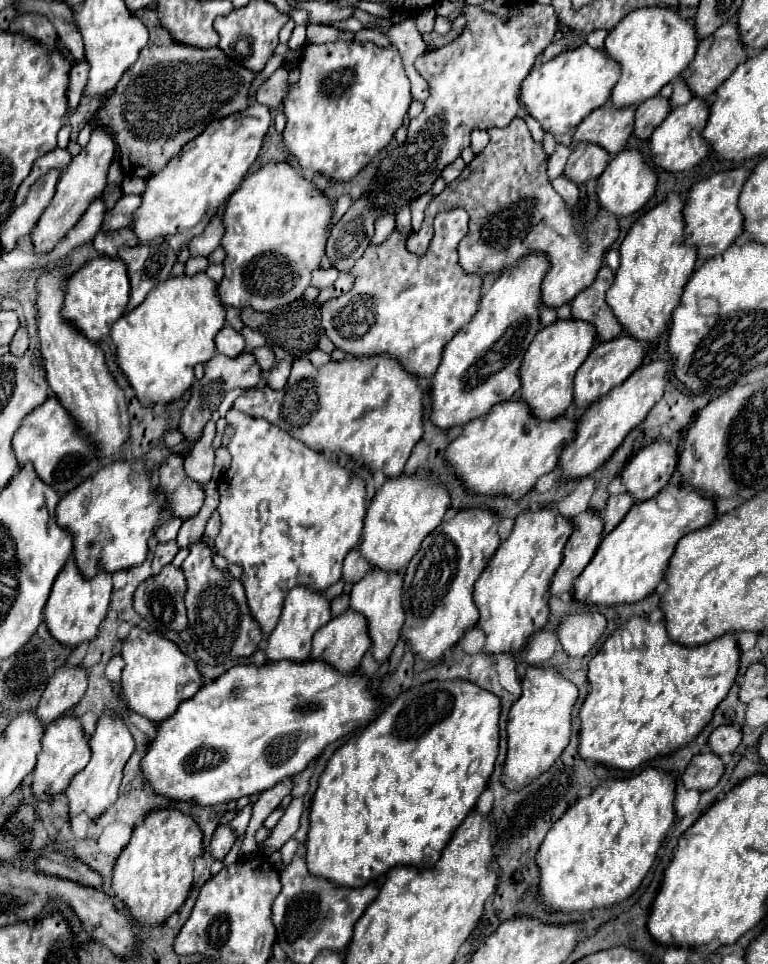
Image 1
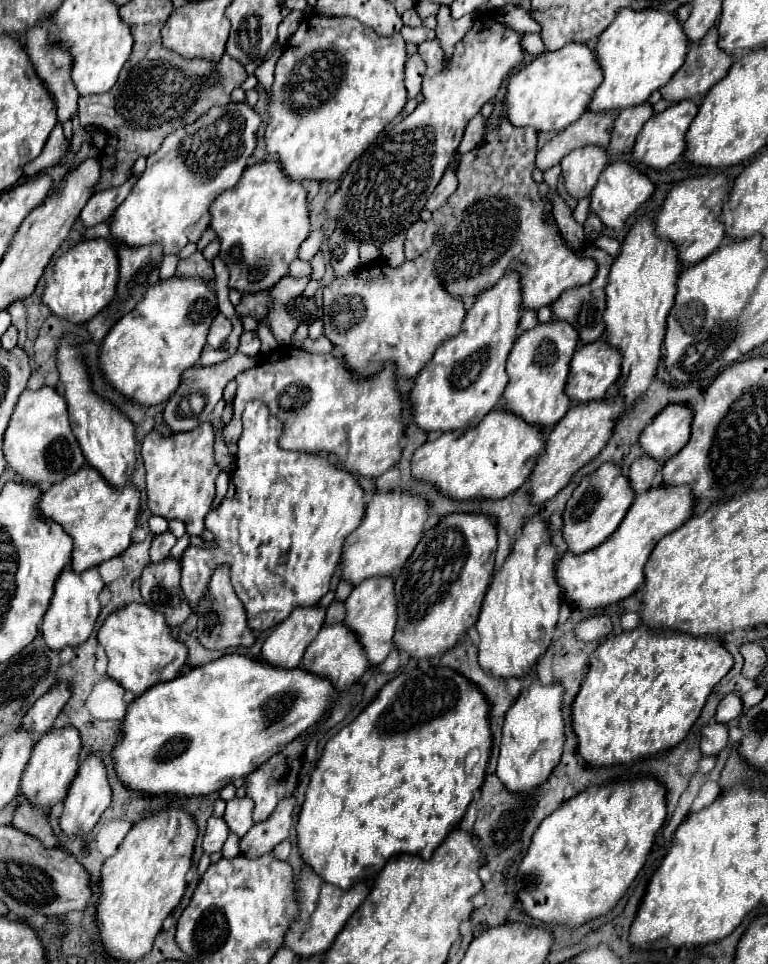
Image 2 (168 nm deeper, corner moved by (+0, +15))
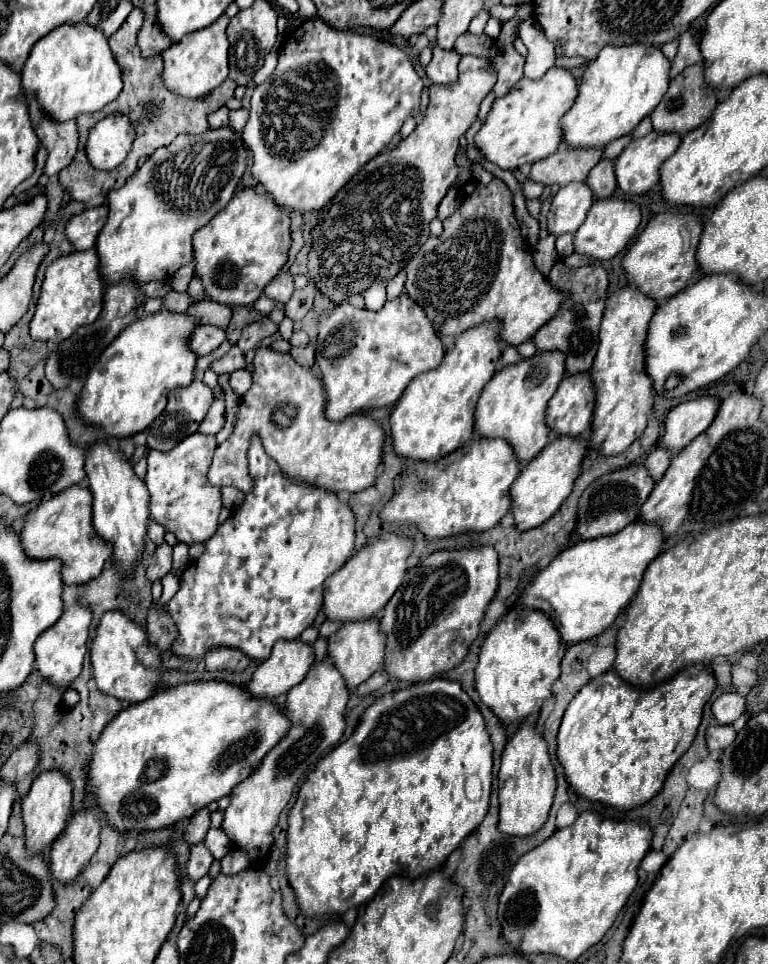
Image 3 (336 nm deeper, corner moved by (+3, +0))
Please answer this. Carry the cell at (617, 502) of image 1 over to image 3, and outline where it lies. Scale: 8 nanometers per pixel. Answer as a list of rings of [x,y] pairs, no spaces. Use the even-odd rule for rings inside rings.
[[[655,448],[655,450],[647,456],[645,466],[647,466],[649,476],[653,478],[653,482],[657,482],[657,480],[665,474],[665,470],[669,468],[669,462],[671,462],[671,454],[669,454],[667,450],[663,450],[663,448]]]

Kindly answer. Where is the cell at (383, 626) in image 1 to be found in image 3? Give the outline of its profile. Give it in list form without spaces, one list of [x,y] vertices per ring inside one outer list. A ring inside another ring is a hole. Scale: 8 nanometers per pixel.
[[[379,618],[371,620],[353,620],[345,622],[337,632],[329,636],[329,656],[333,664],[339,668],[343,674],[349,690],[355,690],[361,682],[365,682],[375,670],[383,666],[383,656],[385,656],[385,636],[383,630],[379,628]]]

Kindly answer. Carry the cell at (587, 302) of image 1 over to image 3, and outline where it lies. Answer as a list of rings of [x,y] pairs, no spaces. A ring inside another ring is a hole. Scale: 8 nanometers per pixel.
[[[561,258],[551,268],[549,276],[553,286],[571,294],[567,302],[559,308],[559,312],[533,336],[537,350],[561,350],[565,354],[565,368],[567,374],[589,372],[597,344],[599,344],[599,324],[603,318],[605,298],[607,298],[607,272],[601,264],[591,264],[583,268],[569,268]]]

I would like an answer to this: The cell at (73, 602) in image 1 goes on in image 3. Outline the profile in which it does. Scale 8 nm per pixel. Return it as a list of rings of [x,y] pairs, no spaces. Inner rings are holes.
[[[75,602],[73,606],[65,608],[65,612],[61,614],[61,618],[47,628],[47,632],[43,632],[43,636],[37,638],[35,642],[35,662],[37,662],[37,670],[41,672],[43,678],[51,680],[57,686],[67,686],[71,684],[83,666],[83,658],[87,654],[87,640],[89,640],[89,626],[91,626],[93,614],[89,608],[85,608],[85,604]]]

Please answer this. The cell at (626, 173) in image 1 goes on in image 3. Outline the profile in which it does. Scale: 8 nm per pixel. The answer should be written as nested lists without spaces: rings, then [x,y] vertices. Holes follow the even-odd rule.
[[[609,196],[607,200],[595,200],[585,222],[575,232],[575,252],[587,254],[595,260],[609,260],[629,244],[639,224],[641,224],[641,210],[635,202],[615,198],[615,196]]]

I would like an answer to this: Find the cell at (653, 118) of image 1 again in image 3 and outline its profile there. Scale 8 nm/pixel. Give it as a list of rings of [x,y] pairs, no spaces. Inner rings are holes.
[[[601,160],[587,176],[587,184],[591,186],[595,198],[607,198],[615,194],[615,160]]]

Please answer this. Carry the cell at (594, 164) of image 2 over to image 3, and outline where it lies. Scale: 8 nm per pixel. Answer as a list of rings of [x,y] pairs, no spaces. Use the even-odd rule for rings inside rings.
[[[587,182],[561,186],[551,200],[551,210],[547,214],[549,232],[555,236],[561,236],[565,232],[577,232],[591,204],[591,188],[587,188]]]

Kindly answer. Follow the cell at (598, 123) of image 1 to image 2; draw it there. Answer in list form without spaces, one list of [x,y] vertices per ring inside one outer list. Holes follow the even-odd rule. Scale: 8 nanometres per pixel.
[[[586,111],[578,121],[568,125],[564,131],[556,133],[536,155],[538,169],[546,171],[562,161],[570,151],[586,147],[586,145],[598,145],[606,147],[606,141],[610,141],[610,125],[614,125],[616,113],[590,113]]]

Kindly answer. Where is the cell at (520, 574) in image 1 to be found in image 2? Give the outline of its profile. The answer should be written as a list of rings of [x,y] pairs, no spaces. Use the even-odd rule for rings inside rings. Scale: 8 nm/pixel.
[[[532,517],[500,571],[494,573],[476,621],[480,633],[478,663],[490,675],[500,679],[526,677],[550,649],[562,603],[562,591],[554,579],[556,557],[558,553],[550,541],[548,525],[540,517]]]

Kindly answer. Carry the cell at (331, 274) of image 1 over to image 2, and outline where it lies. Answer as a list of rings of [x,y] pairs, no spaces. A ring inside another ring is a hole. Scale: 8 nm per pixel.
[[[294,259],[294,261],[290,263],[290,267],[288,267],[288,275],[290,275],[290,277],[308,277],[310,273],[312,273],[310,263],[300,261],[300,259]]]

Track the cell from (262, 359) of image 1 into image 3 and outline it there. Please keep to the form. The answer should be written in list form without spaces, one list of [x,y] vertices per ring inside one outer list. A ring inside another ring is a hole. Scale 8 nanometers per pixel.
[[[233,346],[223,358],[215,360],[211,364],[211,368],[217,372],[217,374],[225,374],[225,372],[235,372],[235,370],[241,370],[241,368],[247,368],[247,362],[245,362],[245,354]]]

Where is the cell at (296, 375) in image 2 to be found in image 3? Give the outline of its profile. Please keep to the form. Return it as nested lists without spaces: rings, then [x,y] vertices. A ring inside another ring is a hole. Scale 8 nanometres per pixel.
[[[269,348],[257,350],[253,360],[253,386],[241,398],[239,418],[231,436],[217,446],[209,480],[215,486],[235,486],[245,494],[253,488],[247,472],[247,448],[253,434],[261,436],[265,452],[279,464],[279,468],[295,480],[331,490],[331,492],[361,492],[375,484],[377,470],[383,464],[385,432],[369,412],[347,416],[347,420],[327,420],[323,412],[325,396],[319,376],[301,366],[293,356],[273,352]]]

